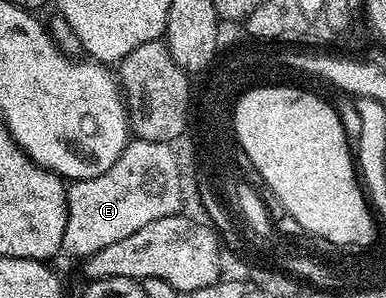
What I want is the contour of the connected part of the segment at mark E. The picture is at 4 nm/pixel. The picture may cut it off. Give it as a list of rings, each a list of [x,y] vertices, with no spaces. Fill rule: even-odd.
[[[134,137],[118,154],[116,165],[112,165],[108,173],[100,173],[100,177],[91,179],[76,179],[67,186],[67,223],[61,248],[65,254],[80,259],[90,258],[104,246],[168,216],[168,211],[174,209],[168,207],[168,199],[164,199],[164,203],[154,197],[148,199],[148,193],[144,193],[148,191],[144,189],[144,177],[136,177],[136,173],[144,169],[144,163],[148,163],[148,147],[142,145],[142,139]]]

